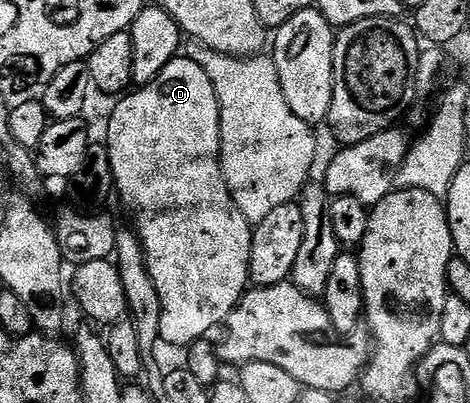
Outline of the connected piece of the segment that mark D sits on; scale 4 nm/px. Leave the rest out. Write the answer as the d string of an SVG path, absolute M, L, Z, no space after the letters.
M178 56L150 84L133 89L119 99L120 102L112 110L108 118L108 139L106 145L110 164L116 181L115 193L120 194L126 209L132 213L134 229L139 234L144 245L144 255L150 276L154 280L154 288L158 288L158 300L162 300L162 324L160 325L160 342L169 342L172 346L191 347L193 343L201 341L215 326L223 327L232 314L232 310L240 299L244 297L250 286L248 269L250 268L250 244L254 226L247 222L246 217L239 211L238 204L234 204L231 192L223 176L220 162L220 104L215 94L214 84L210 80L207 70L194 64L194 60L187 56Z

